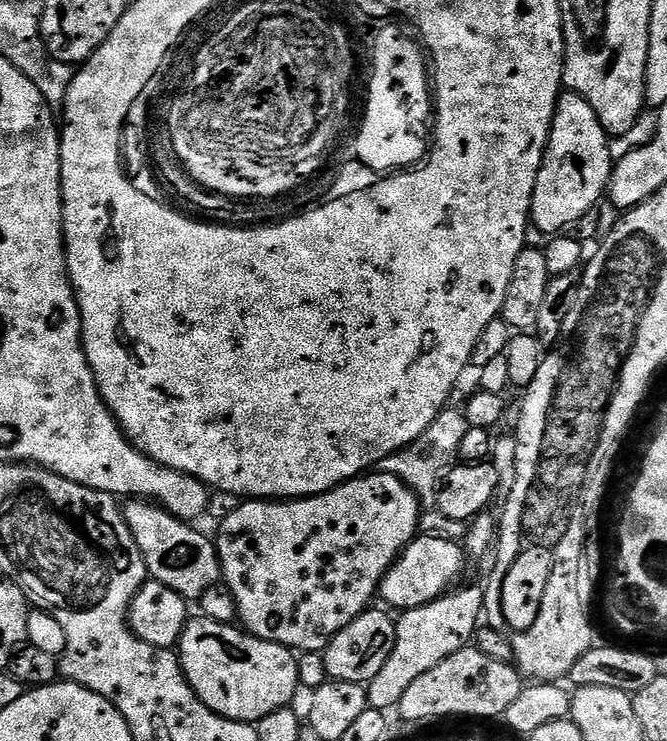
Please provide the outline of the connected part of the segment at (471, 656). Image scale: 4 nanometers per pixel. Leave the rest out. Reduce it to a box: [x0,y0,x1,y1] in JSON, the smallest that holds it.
[398,646,521,720]

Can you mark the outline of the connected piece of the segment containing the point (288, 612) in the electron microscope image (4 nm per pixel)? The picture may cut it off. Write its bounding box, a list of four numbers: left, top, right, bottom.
[214,470,422,654]

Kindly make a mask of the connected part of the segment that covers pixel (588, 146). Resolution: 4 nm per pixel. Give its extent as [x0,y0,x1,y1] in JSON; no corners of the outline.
[530,91,613,234]

